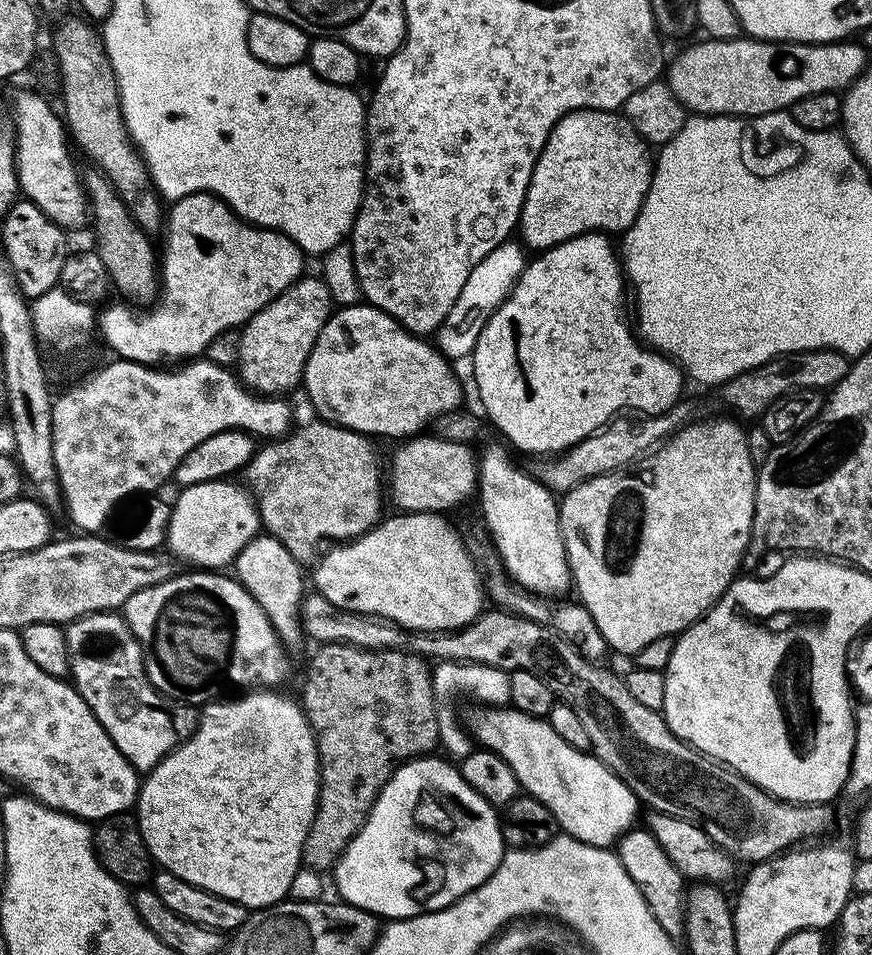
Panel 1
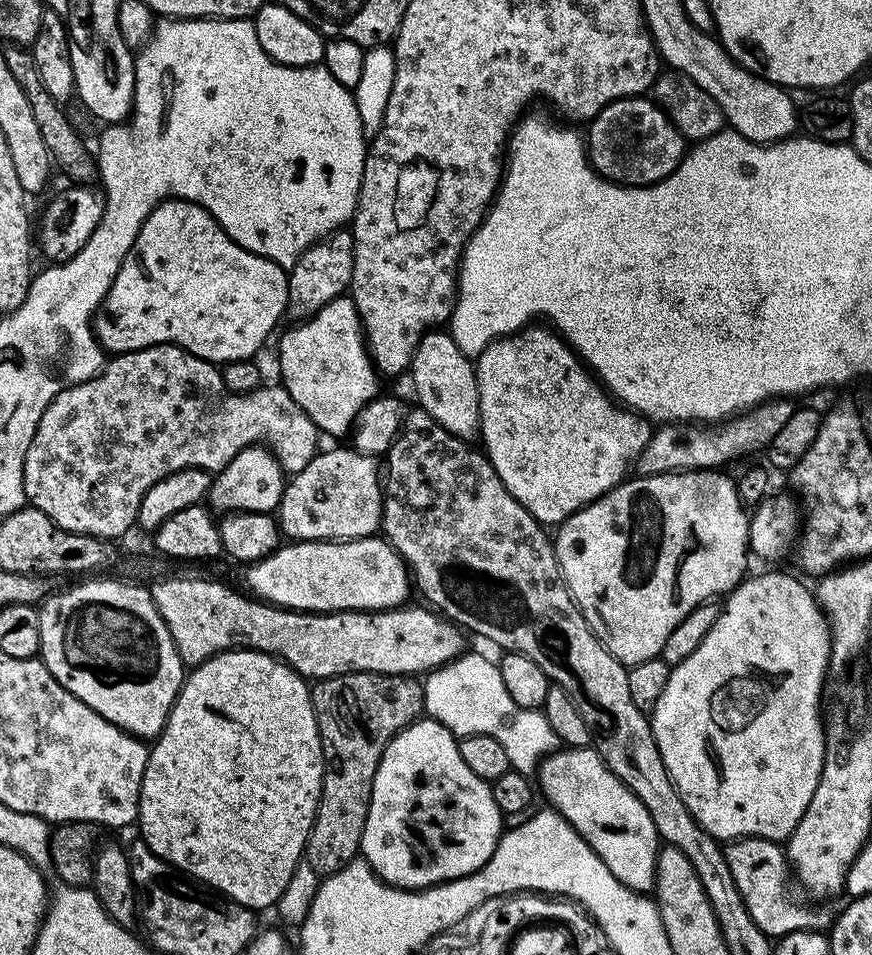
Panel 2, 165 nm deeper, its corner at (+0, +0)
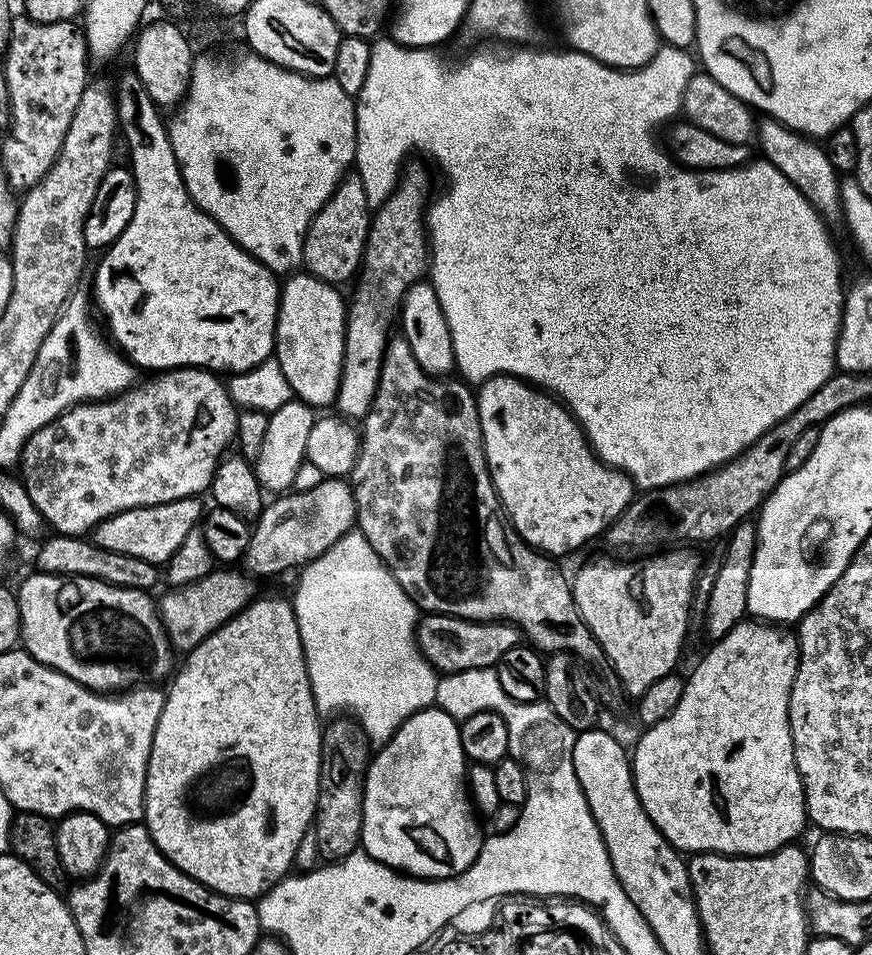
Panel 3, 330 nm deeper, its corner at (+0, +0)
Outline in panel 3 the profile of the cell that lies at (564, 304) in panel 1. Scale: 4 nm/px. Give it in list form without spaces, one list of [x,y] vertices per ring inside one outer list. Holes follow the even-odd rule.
[[[492,376],[479,385],[475,398],[492,485],[511,527],[531,548],[546,556],[561,558],[582,547],[587,540],[596,535],[597,539],[607,532],[608,527],[628,509],[634,499],[632,480],[625,472],[599,460],[580,423],[556,397],[537,390],[517,376]]]

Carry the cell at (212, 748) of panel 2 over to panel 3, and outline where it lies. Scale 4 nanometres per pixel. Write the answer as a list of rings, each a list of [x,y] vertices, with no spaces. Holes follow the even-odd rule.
[[[264,596],[253,599],[252,603],[247,604],[238,615],[227,620],[218,630],[214,630],[210,635],[200,643],[191,652],[183,657],[184,665],[171,677],[172,689],[167,689],[164,705],[162,706],[162,718],[158,718],[158,726],[154,730],[154,742],[150,750],[150,762],[148,763],[148,773],[146,774],[146,786],[144,787],[144,819],[143,823],[148,829],[148,833],[154,838],[154,842],[158,846],[158,850],[166,859],[178,870],[185,872],[190,878],[194,878],[199,884],[204,884],[207,888],[211,888],[213,892],[219,892],[221,896],[230,896],[237,900],[255,901],[257,898],[269,892],[275,884],[279,884],[285,876],[293,871],[296,862],[296,851],[298,850],[298,842],[302,842],[302,838],[313,827],[316,819],[316,803],[318,802],[318,790],[320,789],[320,742],[322,739],[322,720],[321,713],[316,711],[316,703],[314,702],[314,694],[310,686],[310,678],[308,677],[308,667],[306,666],[306,658],[304,657],[304,647],[302,646],[302,638],[298,630],[298,622],[296,621],[296,610],[291,599],[283,600],[280,596]]]

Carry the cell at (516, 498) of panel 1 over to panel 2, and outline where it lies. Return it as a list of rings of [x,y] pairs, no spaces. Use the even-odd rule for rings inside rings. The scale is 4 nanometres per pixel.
[[[429,330],[412,355],[410,377],[425,413],[446,431],[461,438],[472,438],[480,427],[480,391],[476,385],[473,361],[454,342],[451,331]]]

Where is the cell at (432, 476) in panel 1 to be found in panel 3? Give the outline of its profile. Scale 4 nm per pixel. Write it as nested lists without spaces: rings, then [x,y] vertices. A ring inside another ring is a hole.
[[[326,478],[318,486],[310,486],[310,490],[289,490],[277,495],[265,503],[251,525],[252,537],[244,551],[243,571],[259,578],[276,576],[295,564],[306,565],[353,531],[355,523],[352,489],[343,479]]]

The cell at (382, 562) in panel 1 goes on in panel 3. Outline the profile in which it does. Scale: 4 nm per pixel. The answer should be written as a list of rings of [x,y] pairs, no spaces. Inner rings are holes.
[[[213,570],[193,584],[173,587],[158,600],[158,615],[164,624],[168,642],[177,653],[187,654],[196,648],[210,633],[218,630],[227,620],[238,615],[247,604],[252,603],[253,577],[237,570]]]

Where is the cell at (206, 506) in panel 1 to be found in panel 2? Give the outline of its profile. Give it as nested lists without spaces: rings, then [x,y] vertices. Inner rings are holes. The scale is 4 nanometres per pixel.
[[[253,446],[244,448],[226,467],[215,473],[212,488],[209,490],[206,500],[220,514],[233,512],[272,514],[280,507],[280,499],[284,496],[285,487],[286,473],[277,459],[276,453],[264,446]]]

